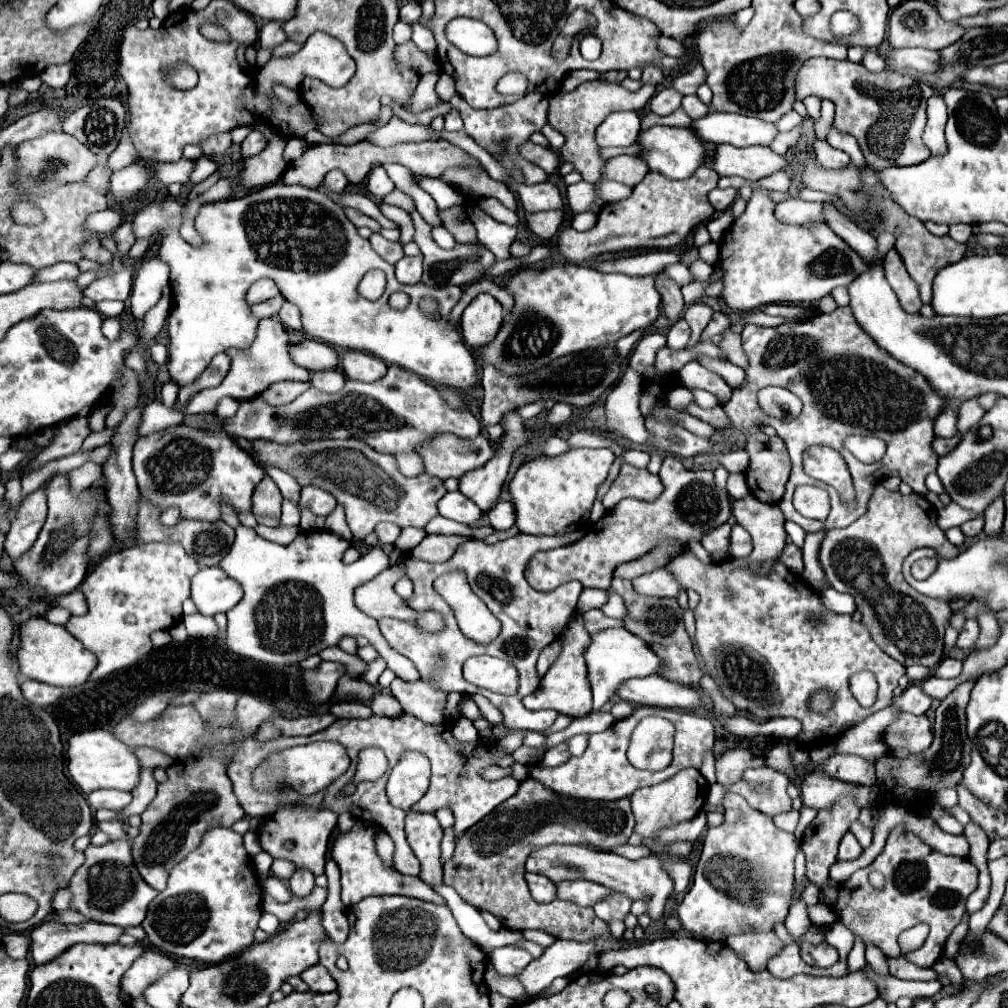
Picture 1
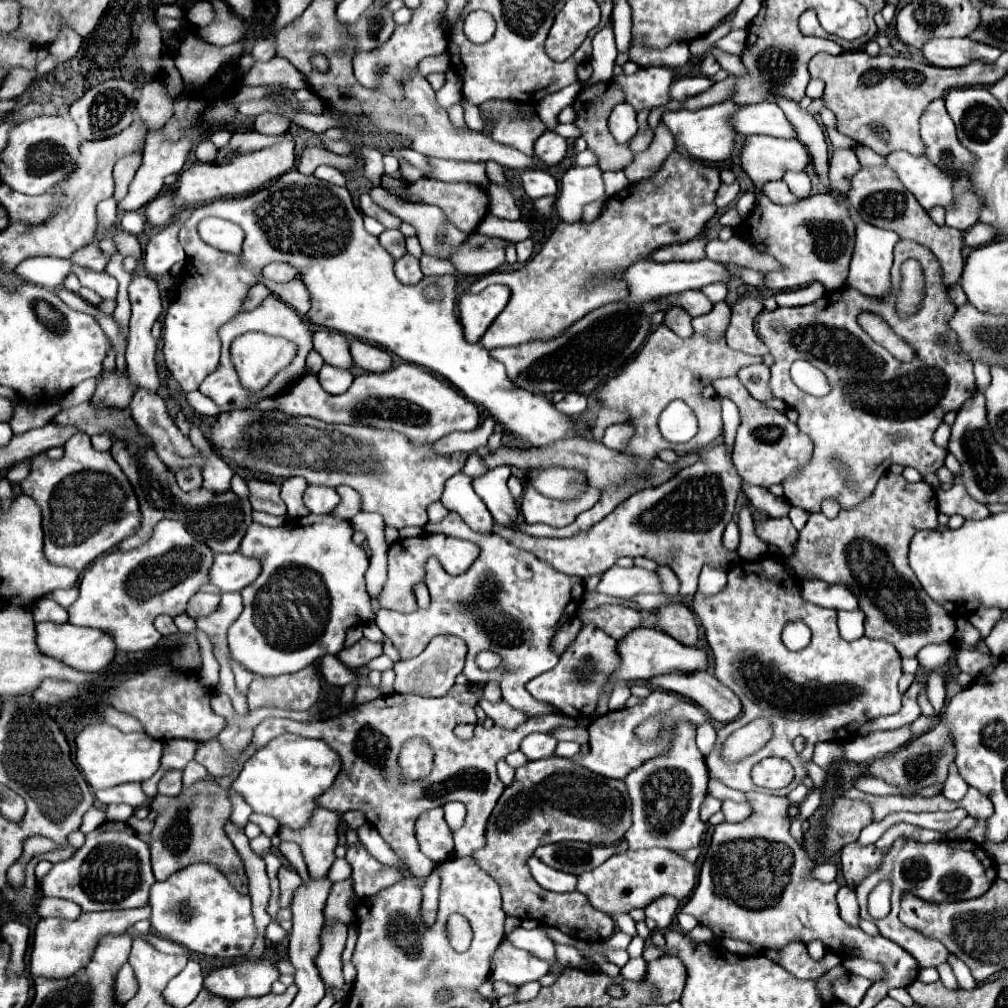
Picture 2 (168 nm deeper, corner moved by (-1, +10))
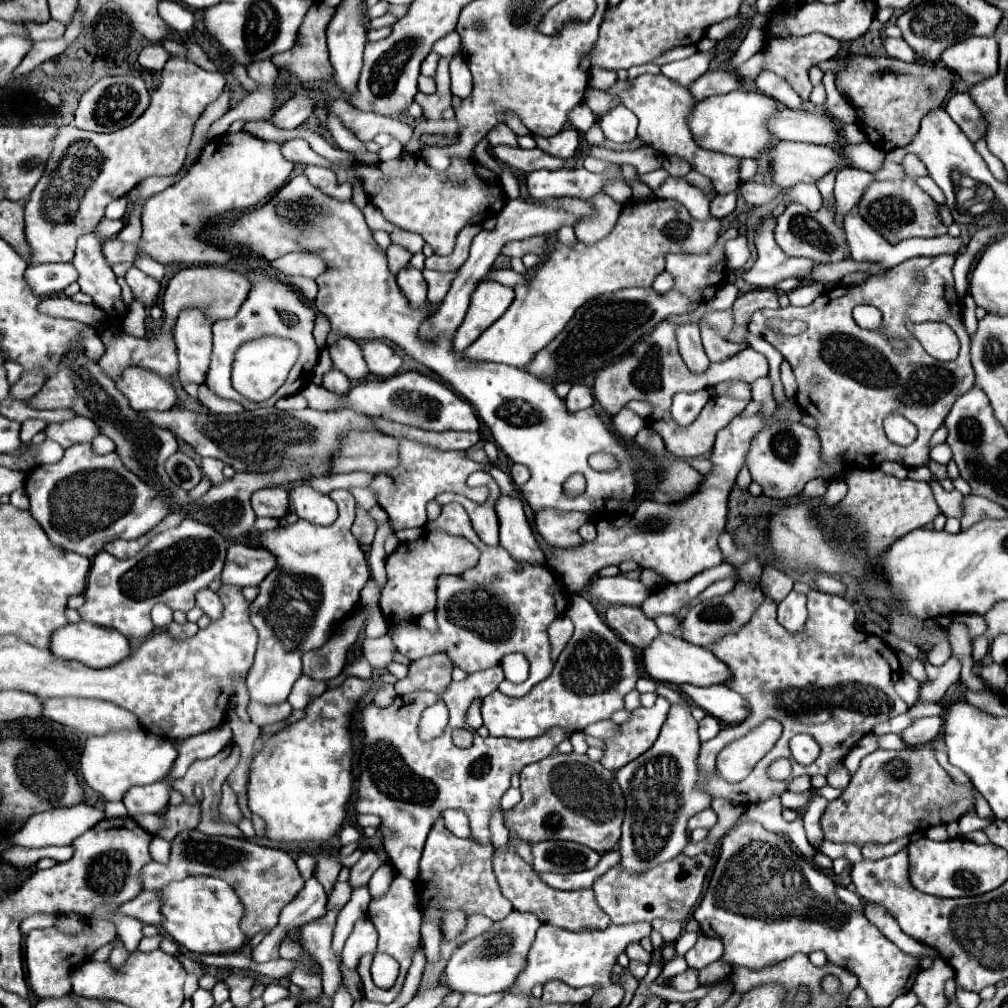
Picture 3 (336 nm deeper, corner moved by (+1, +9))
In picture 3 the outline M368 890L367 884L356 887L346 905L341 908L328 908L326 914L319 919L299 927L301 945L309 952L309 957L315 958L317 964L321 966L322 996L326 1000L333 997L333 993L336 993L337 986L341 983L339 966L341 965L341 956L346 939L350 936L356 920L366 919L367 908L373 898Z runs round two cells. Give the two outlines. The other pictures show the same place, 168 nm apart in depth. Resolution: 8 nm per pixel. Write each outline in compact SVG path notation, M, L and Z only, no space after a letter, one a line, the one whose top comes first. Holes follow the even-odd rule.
M368 885L356 887L348 903L341 907L335 926L333 926L333 937L331 941L332 952L335 954L337 965L341 965L341 956L344 944L354 927L356 920L366 919L367 908L371 897Z
M328 908L326 914L315 921L308 922L299 927L300 943L309 952L310 958L315 958L321 966L321 979L324 999L333 997L337 986L341 983L341 973L335 954L332 952L331 941L333 926L341 908Z

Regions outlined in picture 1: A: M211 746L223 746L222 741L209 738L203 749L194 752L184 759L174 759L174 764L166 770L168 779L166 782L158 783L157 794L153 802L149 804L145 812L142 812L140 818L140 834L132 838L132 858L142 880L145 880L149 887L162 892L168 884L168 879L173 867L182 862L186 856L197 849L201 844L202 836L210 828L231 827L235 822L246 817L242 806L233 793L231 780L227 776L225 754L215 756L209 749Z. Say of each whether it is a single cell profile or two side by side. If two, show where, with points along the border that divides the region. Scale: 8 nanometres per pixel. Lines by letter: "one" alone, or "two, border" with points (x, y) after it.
A: one

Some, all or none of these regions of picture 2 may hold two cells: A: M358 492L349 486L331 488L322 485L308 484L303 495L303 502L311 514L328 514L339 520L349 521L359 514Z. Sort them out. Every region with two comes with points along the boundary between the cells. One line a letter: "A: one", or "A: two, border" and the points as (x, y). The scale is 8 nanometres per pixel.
A: two, border (335, 489), (340, 501), (329, 515)

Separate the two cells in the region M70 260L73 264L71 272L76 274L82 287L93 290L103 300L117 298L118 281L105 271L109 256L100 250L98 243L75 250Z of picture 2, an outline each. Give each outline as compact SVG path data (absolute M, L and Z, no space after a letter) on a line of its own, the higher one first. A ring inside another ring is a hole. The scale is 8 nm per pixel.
M90 243L75 250L70 260L73 265L80 266L82 269L103 272L105 271L109 256L100 250L98 243Z
M75 265L71 268L71 272L76 274L82 287L93 290L103 300L117 298L118 281L114 276L110 276L108 272L93 272L93 270L82 269L82 267Z

